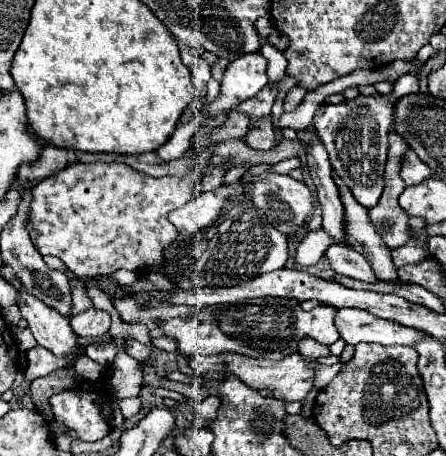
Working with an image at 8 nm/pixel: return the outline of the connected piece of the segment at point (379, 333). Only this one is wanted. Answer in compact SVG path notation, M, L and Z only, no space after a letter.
M338 309L334 315L334 325L342 341L356 345L360 341L380 343L380 345L410 345L414 347L424 335L418 329L398 325L390 319L378 319L362 309Z

